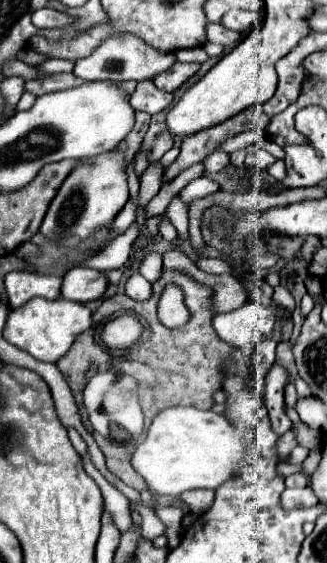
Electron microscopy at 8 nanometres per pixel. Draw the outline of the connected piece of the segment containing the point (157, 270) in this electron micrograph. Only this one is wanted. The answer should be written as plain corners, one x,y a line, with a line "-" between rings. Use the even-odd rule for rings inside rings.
148,253
140,265
140,273
149,281
155,283
162,273
162,257
157,253

